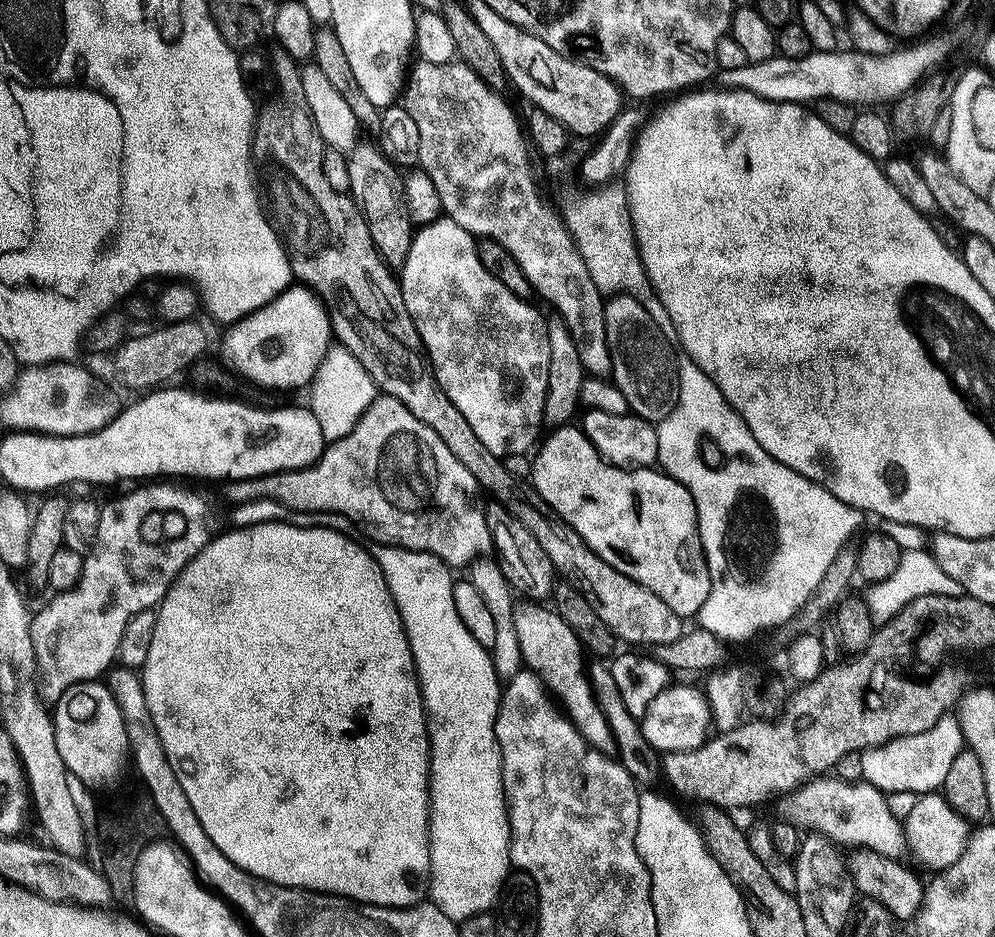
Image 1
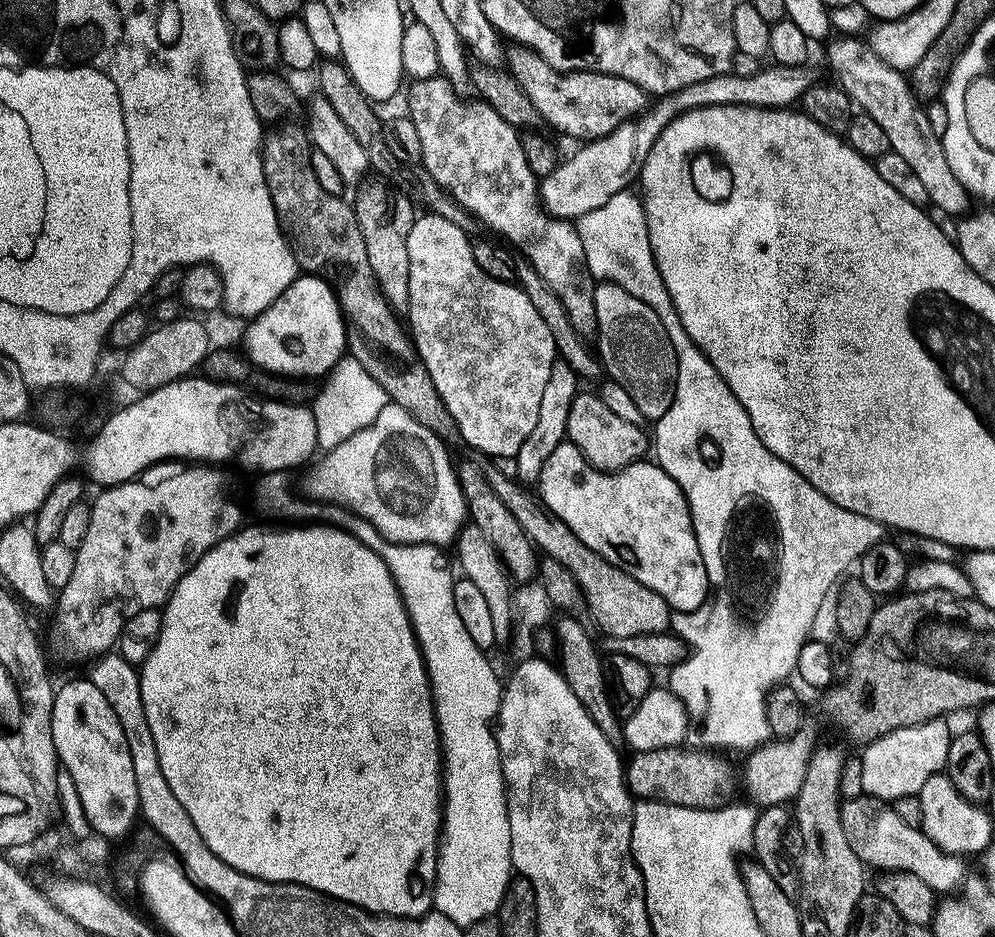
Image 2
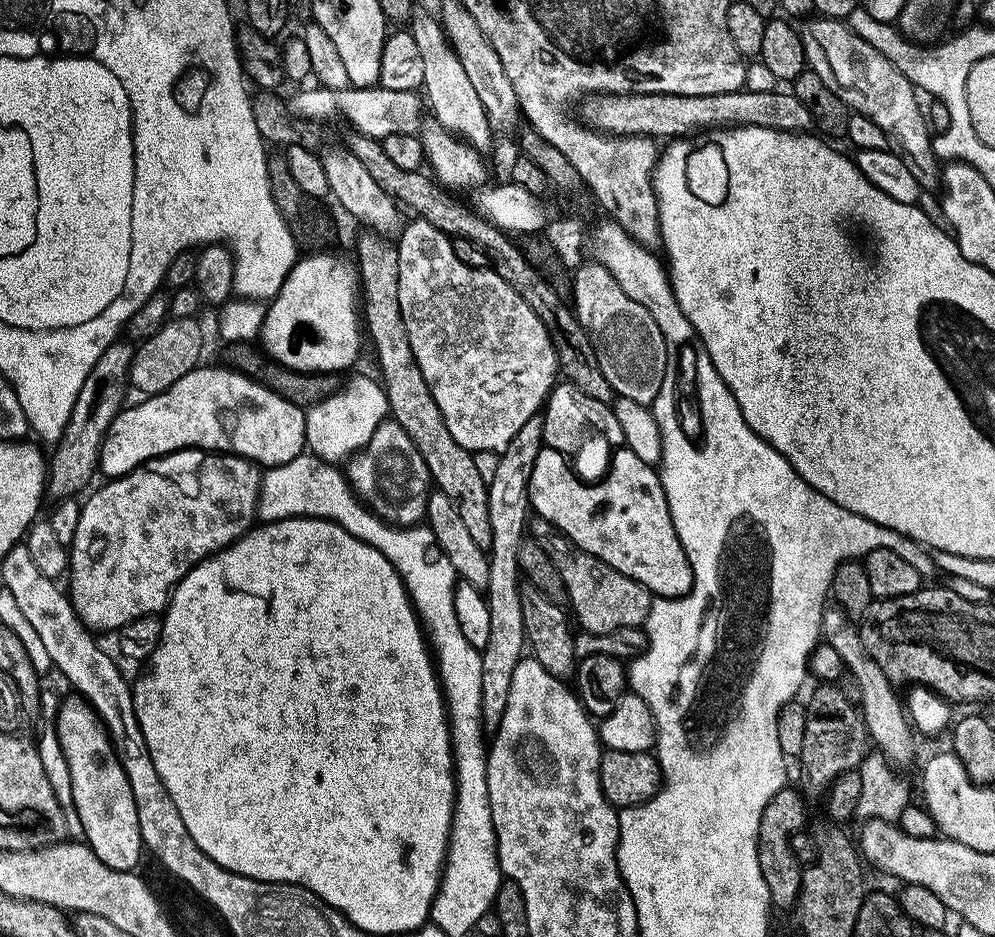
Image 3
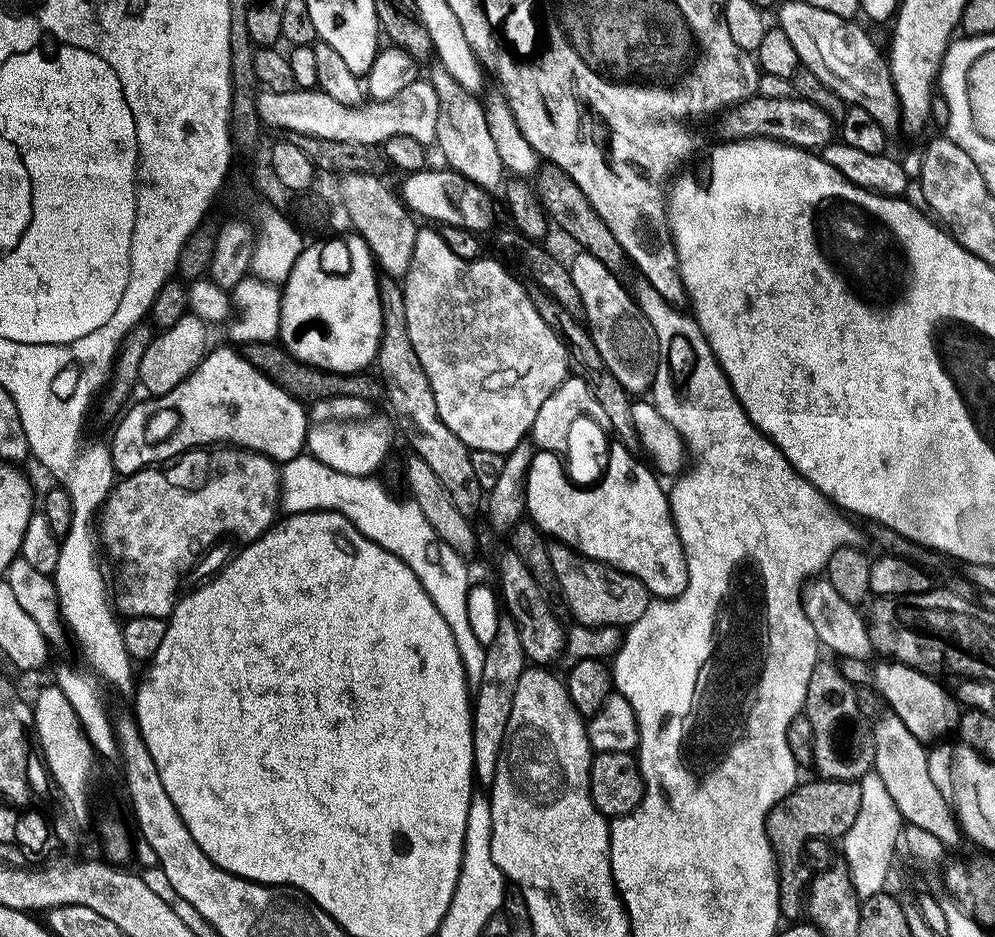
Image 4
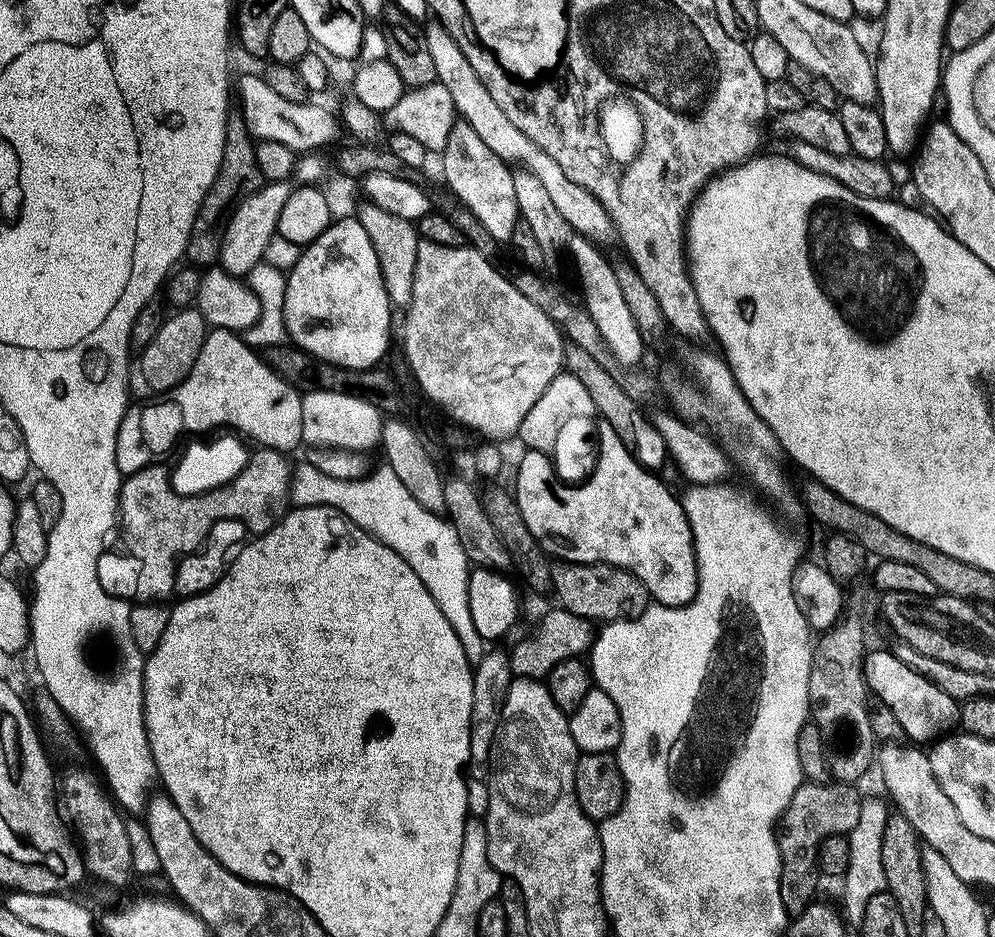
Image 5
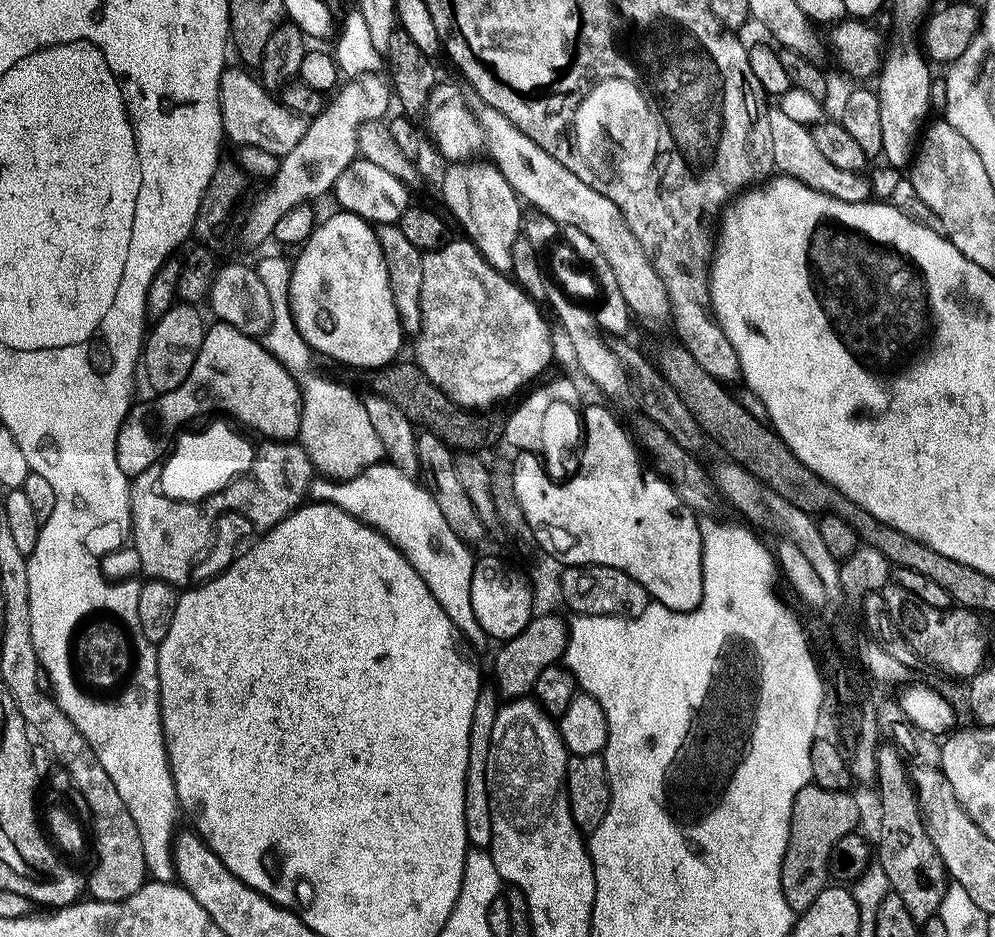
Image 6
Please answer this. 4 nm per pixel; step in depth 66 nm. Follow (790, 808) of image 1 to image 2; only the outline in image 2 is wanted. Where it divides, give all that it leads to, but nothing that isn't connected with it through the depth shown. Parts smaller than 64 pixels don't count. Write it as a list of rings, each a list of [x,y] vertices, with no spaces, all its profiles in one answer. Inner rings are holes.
[[[861,796],[858,800],[849,800],[841,805],[840,821],[846,829],[846,838],[850,838],[850,846],[854,846],[854,854],[869,869],[877,868],[880,874],[891,874],[905,872],[906,874],[917,875],[918,878],[926,882],[927,886],[933,888],[937,894],[956,894],[964,884],[964,879],[968,876],[968,868],[963,864],[959,855],[946,852],[938,847],[919,828],[908,826],[896,813],[895,807],[891,803],[883,800],[874,800],[871,796]]]

